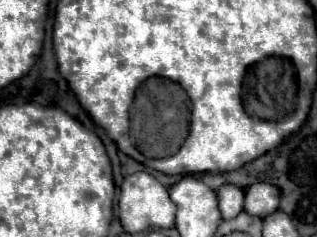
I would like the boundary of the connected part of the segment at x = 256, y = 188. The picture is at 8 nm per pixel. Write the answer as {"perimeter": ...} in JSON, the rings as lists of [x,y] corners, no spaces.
{"perimeter":[[[254,183],[246,189],[246,199],[244,199],[244,211],[248,215],[256,217],[266,217],[274,209],[278,209],[280,203],[280,193],[274,185],[270,183]]]}

